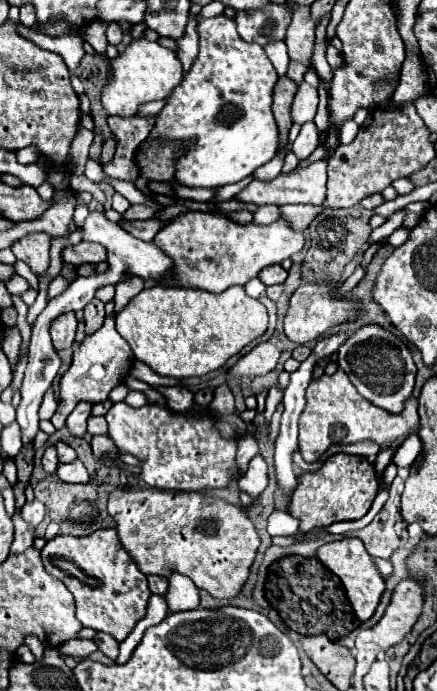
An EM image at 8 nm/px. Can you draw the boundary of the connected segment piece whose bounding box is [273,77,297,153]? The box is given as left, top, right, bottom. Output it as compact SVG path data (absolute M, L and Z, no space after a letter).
M285 77L277 79L275 89L273 89L273 115L275 115L277 127L279 127L279 135L281 135L277 153L281 153L287 147L287 135L289 135L289 129L293 125L289 119L289 103L293 101L295 93L297 93L295 83L289 83L289 79L285 79Z

